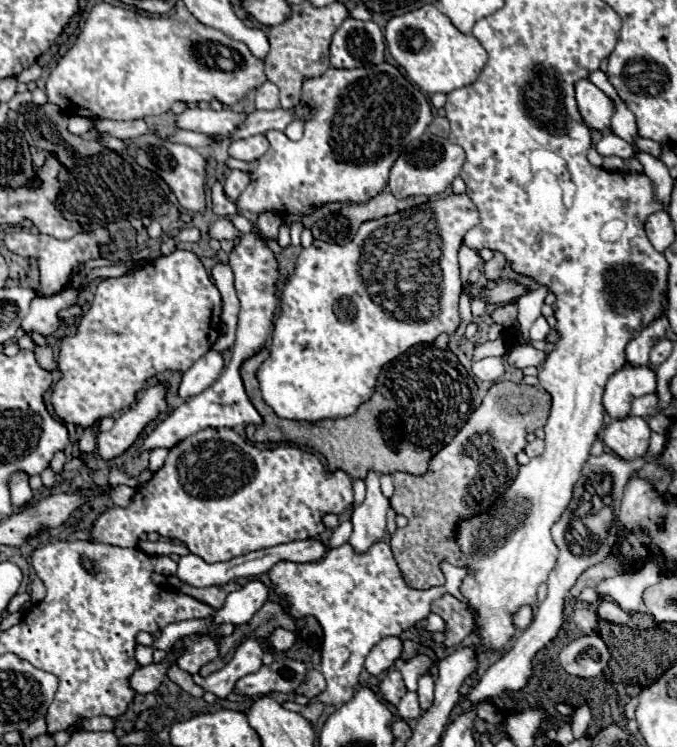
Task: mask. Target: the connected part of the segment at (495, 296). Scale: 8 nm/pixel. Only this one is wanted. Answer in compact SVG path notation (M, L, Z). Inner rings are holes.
M495 280L495 282L489 282L489 286L481 288L481 296L487 298L487 302L491 304L505 304L505 302L513 302L521 296L525 296L529 290L513 280Z

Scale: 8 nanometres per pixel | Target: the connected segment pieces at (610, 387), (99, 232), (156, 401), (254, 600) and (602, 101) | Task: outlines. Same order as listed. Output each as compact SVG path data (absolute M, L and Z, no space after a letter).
M625 364L609 378L605 386L603 406L611 418L623 418L629 414L631 400L635 396L653 394L655 388L657 388L657 376L653 368Z
M97 228L97 230L89 230L89 232L81 232L77 236L73 236L71 240L55 240L53 236L43 236L43 234L33 234L27 230L17 230L17 232L7 232L3 236L5 246L19 256L35 256L37 264L39 264L39 292L45 298L51 298L55 294L59 294L67 282L71 272L85 260L91 258L99 258L101 256L101 246L103 244L111 244L111 236L107 232L107 228Z
M159 380L143 392L137 404L133 404L115 420L115 426L109 432L101 432L97 436L99 456L103 460L113 460L121 456L129 446L135 444L145 426L165 410L167 410L167 382Z
M249 580L241 590L231 592L223 604L215 612L215 624L231 622L231 624L249 624L253 614L267 602L269 588L261 580Z
M579 80L579 84L575 86L577 92L577 104L579 104L579 112L585 120L585 124L589 128L595 130L609 130L611 128L611 116L613 116L613 100L601 92L593 82L589 80Z

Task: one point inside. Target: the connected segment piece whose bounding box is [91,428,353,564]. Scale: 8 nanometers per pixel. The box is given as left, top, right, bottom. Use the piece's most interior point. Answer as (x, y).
(222, 497)

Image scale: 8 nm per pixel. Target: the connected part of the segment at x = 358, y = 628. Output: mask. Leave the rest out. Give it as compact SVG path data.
M377 542L365 554L357 554L349 544L339 548L331 548L321 560L309 564L297 562L277 562L269 570L269 578L275 584L275 592L281 594L289 606L289 614L293 618L303 618L303 614L311 614L319 620L323 629L321 645L320 671L327 680L327 688L309 700L309 704L301 706L293 700L283 702L283 708L299 712L313 726L327 706L339 706L351 700L355 686L359 684L359 674L363 670L363 662L369 650L383 636L399 636L403 630L411 628L415 622L425 620L431 612L433 598L441 598L443 594L451 594L463 600L459 592L459 584L465 576L465 568L451 566L447 568L447 582L441 588L415 590L405 584L399 576L397 562L389 544Z

